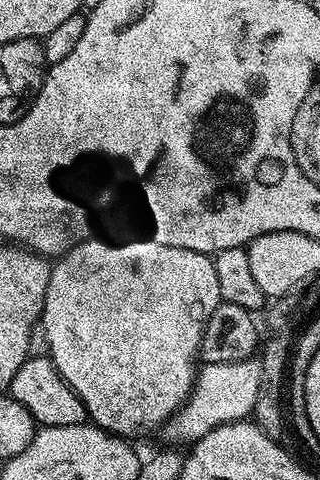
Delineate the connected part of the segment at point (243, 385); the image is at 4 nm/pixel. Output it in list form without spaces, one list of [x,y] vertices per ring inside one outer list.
[[[256,358],[238,363],[205,363],[197,372],[185,404],[165,424],[163,434],[177,443],[189,445],[219,425],[248,420],[259,397],[260,384],[261,365]]]

